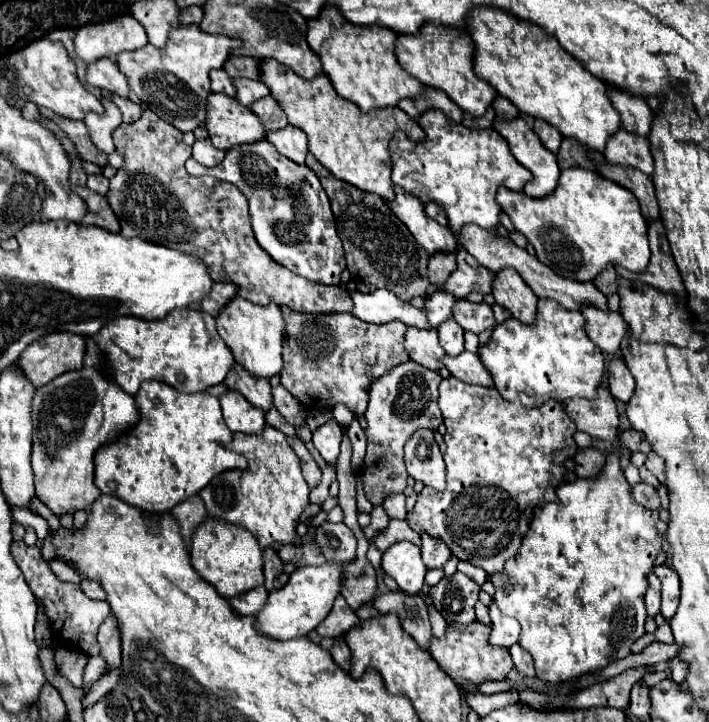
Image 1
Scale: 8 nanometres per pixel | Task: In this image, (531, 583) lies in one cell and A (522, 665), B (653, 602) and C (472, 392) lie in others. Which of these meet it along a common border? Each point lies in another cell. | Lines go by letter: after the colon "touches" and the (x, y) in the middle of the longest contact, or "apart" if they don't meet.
A: touches (529, 654)
B: touches (645, 594)
C: touches (527, 530)

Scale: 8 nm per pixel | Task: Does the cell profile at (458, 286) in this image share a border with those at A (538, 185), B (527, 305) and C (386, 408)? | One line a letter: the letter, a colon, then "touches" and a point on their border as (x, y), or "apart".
A: apart
B: touches (491, 283)
C: apart

